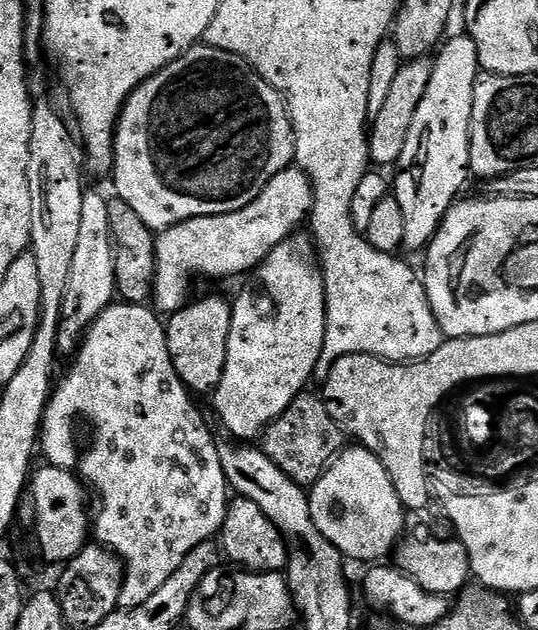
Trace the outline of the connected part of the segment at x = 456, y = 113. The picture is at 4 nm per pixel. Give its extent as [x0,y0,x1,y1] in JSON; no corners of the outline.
[391,32,479,251]

